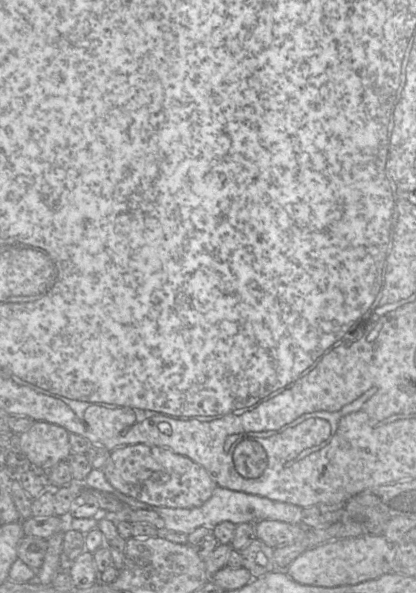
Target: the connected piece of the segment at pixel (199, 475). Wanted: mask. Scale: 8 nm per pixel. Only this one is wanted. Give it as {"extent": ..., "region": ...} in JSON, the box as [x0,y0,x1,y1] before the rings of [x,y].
{"extent":[102,444,218,507],"region":[[[146,444],[114,449],[102,471],[107,481],[119,492],[159,507],[200,507],[210,499],[218,486],[208,471],[192,459],[165,447]]]}

